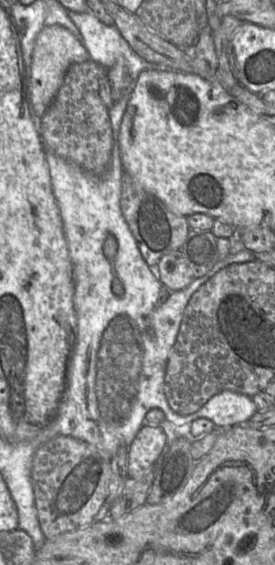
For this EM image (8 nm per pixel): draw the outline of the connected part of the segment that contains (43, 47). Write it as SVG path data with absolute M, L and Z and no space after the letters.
M44 26L37 36L30 71L29 95L32 111L43 117L60 89L65 74L72 64L90 59L84 44L69 30L60 26Z

